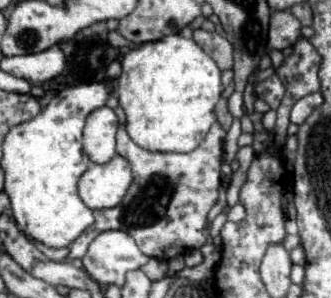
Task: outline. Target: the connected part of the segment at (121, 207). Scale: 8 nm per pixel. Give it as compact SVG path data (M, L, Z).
M215 121L203 143L191 153L153 153L139 147L129 137L125 123L121 123L117 131L117 153L131 163L133 183L117 207L93 211L95 223L71 243L69 259L83 257L89 243L99 233L109 229L121 229L129 233L147 257L155 257L161 261L169 261L189 249L203 247L207 241L203 233L207 213L219 199L223 139L225 131Z

